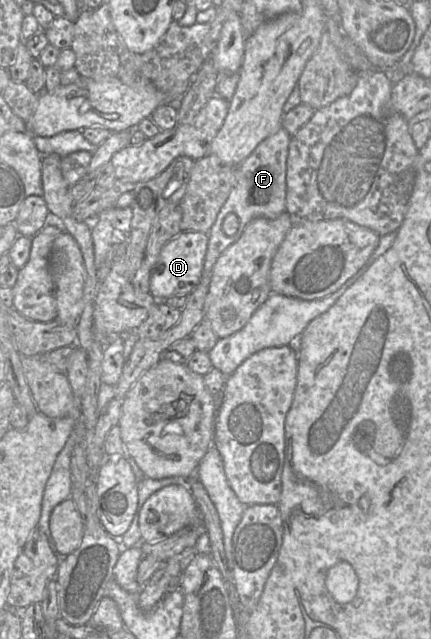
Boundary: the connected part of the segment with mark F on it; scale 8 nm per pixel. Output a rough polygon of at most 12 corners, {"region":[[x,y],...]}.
{"region":[[280,127],[237,167],[208,231],[204,274],[255,218],[286,211],[291,134]]}

